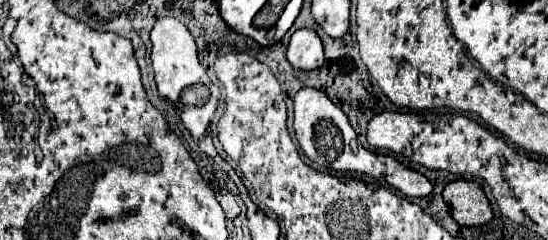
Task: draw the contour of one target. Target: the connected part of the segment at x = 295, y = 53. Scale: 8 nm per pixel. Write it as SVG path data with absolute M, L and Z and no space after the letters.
M298 29L294 31L288 45L288 61L302 71L318 69L324 63L322 41L314 29Z

